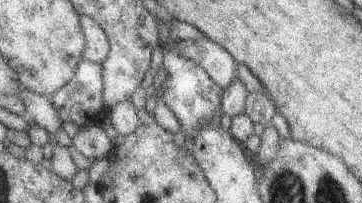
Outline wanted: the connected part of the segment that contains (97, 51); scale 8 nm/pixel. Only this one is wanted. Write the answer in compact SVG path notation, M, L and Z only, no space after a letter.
M79 16L79 26L81 26L81 34L85 38L85 48L81 52L81 60L101 64L109 54L109 44L107 44L105 32L89 16Z

